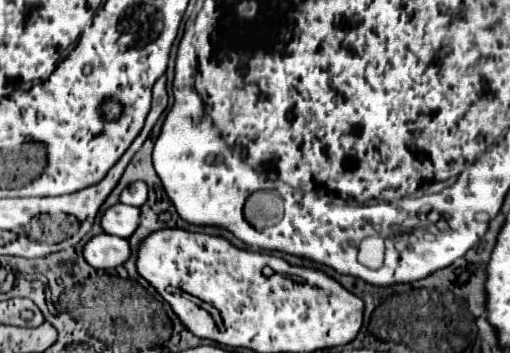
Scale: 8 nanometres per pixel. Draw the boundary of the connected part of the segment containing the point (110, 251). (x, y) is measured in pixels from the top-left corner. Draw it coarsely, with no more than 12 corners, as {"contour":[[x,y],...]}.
{"contour":[[98,234],[84,244],[92,268],[116,268],[128,260],[126,238]]}

